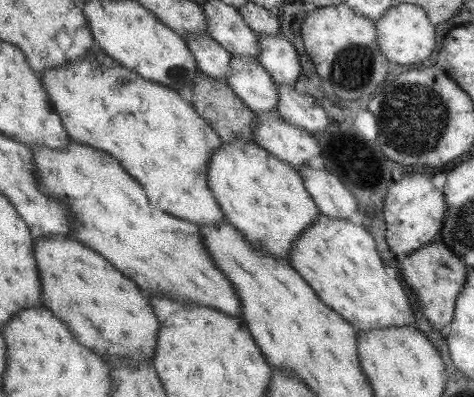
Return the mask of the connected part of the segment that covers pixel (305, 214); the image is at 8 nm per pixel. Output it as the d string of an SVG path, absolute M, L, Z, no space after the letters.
M250 140L222 142L212 156L208 156L205 175L208 189L224 218L252 246L258 246L260 240L266 238L268 248L264 252L272 256L288 258L292 240L296 240L296 236L320 213L297 171Z

